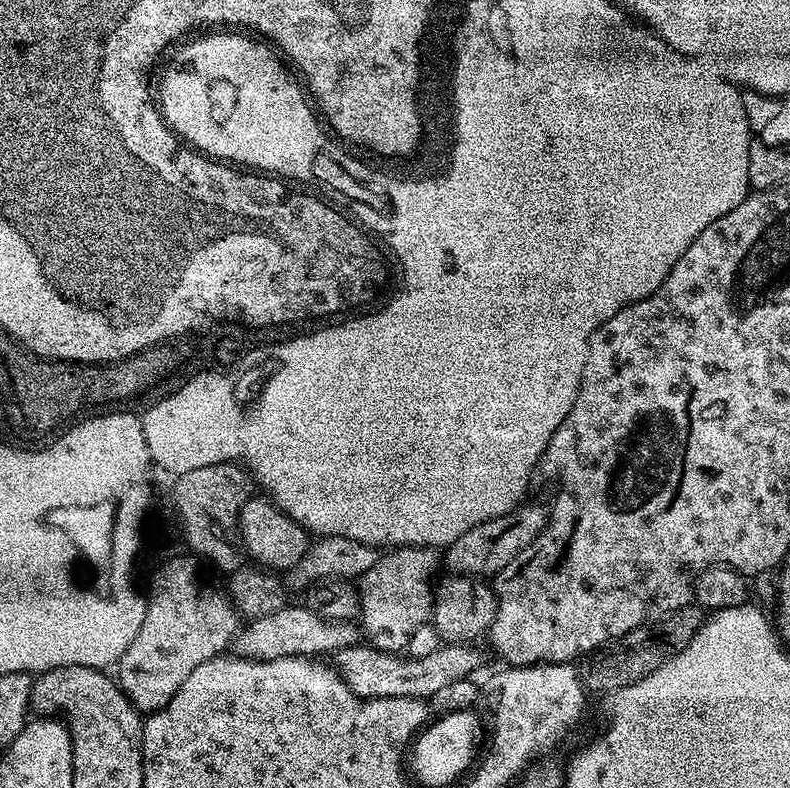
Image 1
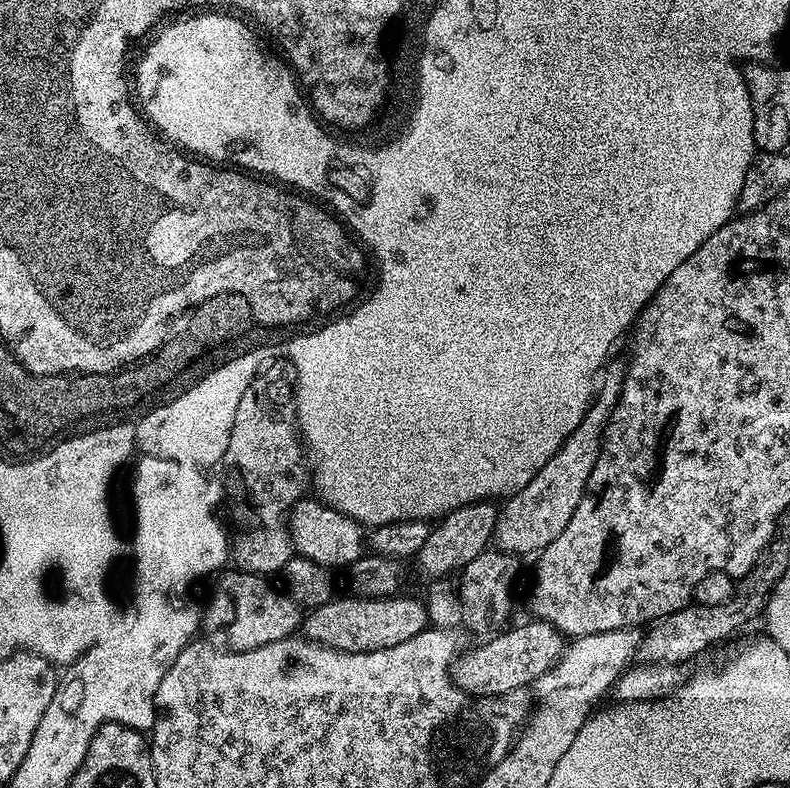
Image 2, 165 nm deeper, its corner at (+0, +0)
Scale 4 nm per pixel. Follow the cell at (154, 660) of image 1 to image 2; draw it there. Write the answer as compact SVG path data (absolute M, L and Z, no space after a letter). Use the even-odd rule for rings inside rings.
M224 570L215 577L216 585L212 588L212 597L208 600L208 608L203 609L202 624L205 629L220 632L228 628L228 640L237 652L254 650L258 646L266 646L270 642L287 640L292 632L301 627L302 608L287 591L271 588L269 581L262 576L243 570Z

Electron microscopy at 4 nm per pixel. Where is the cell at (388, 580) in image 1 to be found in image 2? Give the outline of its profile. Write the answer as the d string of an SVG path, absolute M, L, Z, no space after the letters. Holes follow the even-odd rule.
M478 500L475 504L461 504L453 508L433 527L426 546L414 557L414 564L429 581L451 577L463 570L471 560L478 558L493 543L496 535L497 505L492 500Z

